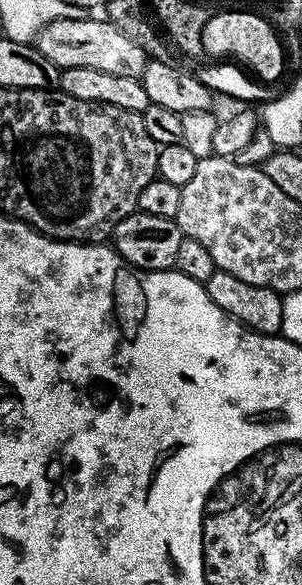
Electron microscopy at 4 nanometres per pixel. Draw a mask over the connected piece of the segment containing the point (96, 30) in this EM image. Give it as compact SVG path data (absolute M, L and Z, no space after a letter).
M83 16L48 23L37 34L36 45L38 50L44 52L44 56L48 56L48 60L52 60L52 64L56 64L59 71L68 68L96 68L96 72L108 72L111 76L141 78L148 61L144 48L140 48L140 44L128 40L128 36L124 36L124 32L115 30L110 21L99 18L98 16Z

